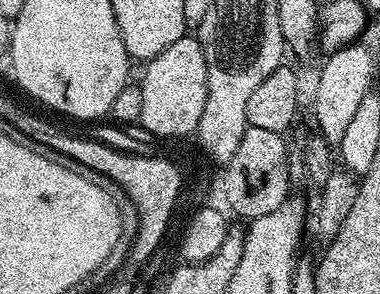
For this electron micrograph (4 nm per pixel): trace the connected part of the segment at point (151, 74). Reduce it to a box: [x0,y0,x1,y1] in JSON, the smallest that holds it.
[139,36,206,138]

